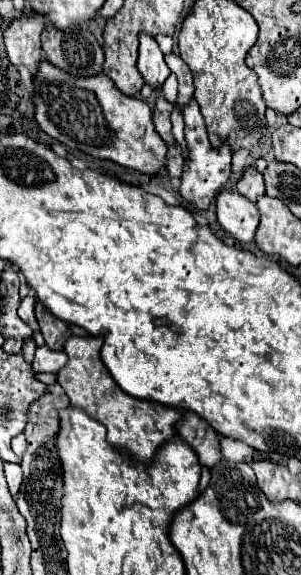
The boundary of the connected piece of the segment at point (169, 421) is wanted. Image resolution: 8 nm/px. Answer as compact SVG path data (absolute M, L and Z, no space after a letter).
M71 336L65 342L65 352L69 356L69 362L63 370L59 370L59 384L65 390L65 394L71 400L71 406L85 410L91 418L103 422L107 426L107 442L115 446L117 450L127 452L133 460L141 464L151 464L157 450L169 442L171 438L177 438L175 424L183 418L179 410L161 406L157 402L147 402L133 398L125 394L117 382L111 378L109 370L99 358L103 340L95 336Z

